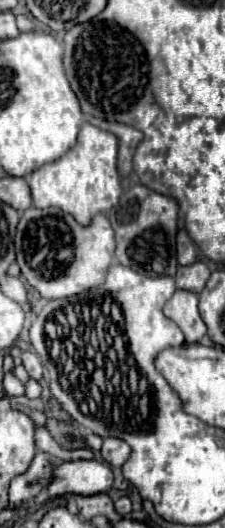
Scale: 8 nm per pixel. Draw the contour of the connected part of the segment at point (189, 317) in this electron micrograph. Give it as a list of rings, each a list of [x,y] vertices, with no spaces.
[[[178,289],[164,305],[164,315],[172,319],[184,333],[188,343],[196,343],[206,335],[206,323],[198,313],[198,295]]]

